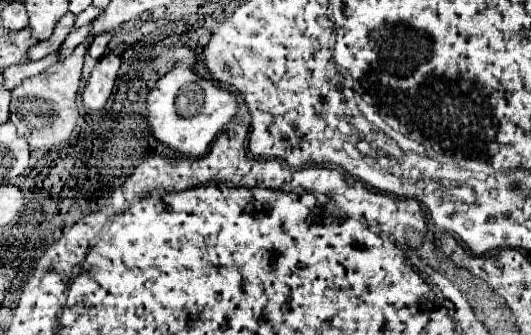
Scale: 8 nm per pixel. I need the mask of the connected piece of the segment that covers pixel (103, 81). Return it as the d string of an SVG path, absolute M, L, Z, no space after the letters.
M107 54L103 56L97 66L91 72L91 78L87 80L87 86L83 90L83 104L87 110L101 110L115 86L115 76L119 72L119 56Z

